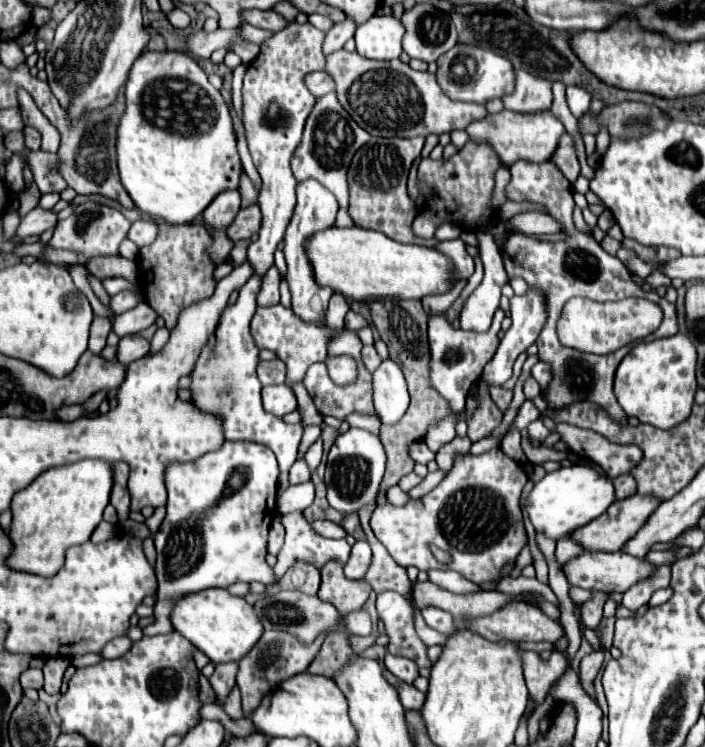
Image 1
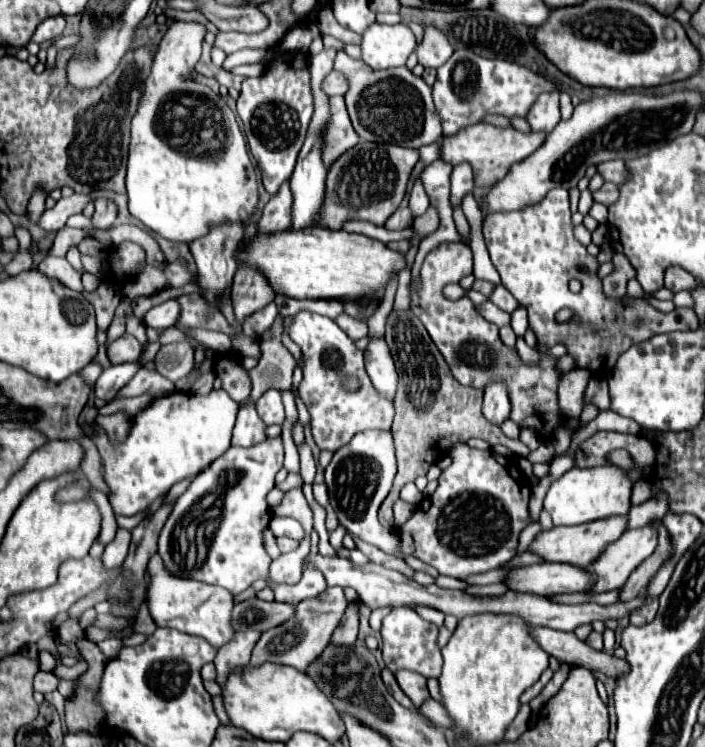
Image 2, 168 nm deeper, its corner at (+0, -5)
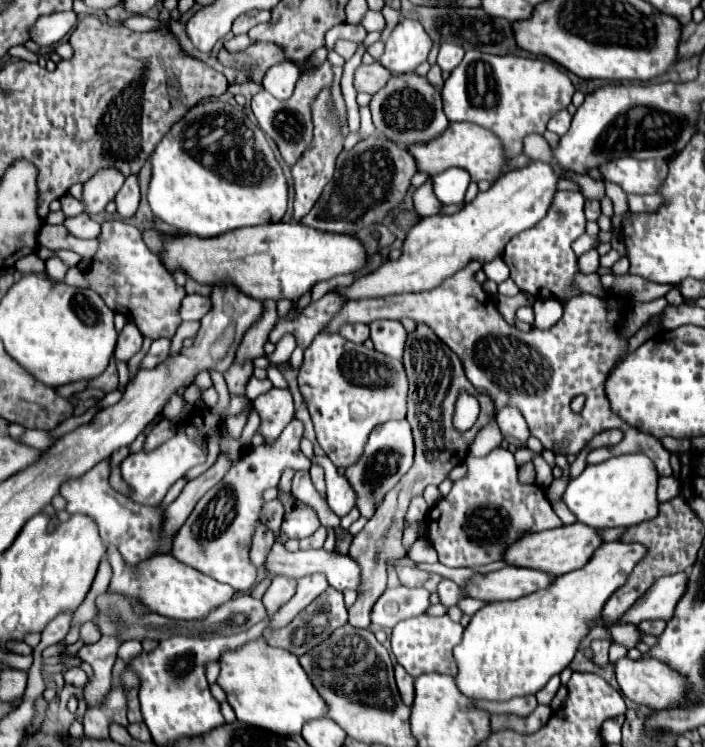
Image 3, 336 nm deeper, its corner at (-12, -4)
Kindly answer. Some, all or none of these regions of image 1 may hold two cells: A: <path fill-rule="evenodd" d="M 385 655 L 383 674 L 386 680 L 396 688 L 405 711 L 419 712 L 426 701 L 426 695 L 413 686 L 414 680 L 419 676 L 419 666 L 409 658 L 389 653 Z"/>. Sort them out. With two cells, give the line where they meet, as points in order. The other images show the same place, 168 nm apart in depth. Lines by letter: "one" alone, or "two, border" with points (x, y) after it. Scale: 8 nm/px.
A: two, border (384, 668), (401, 680), (412, 684)

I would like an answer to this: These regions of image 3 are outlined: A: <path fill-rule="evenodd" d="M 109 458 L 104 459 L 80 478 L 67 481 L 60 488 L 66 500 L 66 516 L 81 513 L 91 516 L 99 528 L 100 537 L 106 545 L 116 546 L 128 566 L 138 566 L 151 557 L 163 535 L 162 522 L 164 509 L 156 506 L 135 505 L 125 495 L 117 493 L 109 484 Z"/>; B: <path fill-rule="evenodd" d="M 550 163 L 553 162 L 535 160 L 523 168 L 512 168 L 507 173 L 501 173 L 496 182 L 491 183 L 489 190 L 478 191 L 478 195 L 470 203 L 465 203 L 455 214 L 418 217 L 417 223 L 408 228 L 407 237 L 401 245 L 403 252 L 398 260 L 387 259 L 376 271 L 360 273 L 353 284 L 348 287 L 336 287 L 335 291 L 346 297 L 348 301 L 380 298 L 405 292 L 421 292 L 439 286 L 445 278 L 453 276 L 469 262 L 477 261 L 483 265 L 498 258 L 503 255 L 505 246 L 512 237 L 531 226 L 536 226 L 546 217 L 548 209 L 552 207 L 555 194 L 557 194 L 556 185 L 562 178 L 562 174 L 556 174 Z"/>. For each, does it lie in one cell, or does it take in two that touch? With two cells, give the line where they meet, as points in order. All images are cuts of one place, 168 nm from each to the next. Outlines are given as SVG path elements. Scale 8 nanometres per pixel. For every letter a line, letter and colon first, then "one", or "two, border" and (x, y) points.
A: one
B: one

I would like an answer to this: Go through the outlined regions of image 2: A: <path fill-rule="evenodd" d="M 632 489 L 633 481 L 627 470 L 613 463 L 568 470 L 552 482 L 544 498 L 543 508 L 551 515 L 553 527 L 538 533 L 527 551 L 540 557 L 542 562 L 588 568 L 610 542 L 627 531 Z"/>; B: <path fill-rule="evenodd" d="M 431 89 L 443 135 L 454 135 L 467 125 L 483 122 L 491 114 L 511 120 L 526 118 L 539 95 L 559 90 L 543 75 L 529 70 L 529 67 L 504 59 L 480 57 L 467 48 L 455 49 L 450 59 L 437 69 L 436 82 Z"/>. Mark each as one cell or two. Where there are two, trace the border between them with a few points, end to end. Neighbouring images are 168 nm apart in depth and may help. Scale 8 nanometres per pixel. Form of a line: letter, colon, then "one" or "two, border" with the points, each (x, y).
A: two, border (626, 516), (614, 515), (574, 525), (553, 526)
B: one

